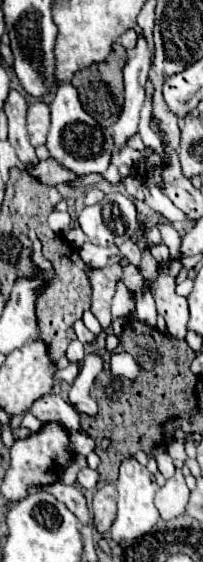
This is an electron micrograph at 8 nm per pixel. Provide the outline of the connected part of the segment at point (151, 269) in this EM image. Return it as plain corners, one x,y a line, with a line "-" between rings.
149,248
143,252
141,266
143,266
143,272
141,272
143,278
147,278
147,280
155,280
155,278
157,278
157,274
159,274
159,264
157,264
157,260
151,256

